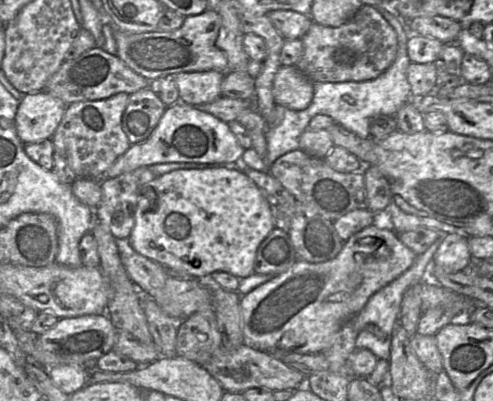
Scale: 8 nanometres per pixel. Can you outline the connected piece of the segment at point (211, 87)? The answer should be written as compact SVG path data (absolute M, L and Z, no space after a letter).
M216 70L174 74L179 102L192 106L211 103L222 96L221 83L225 74Z

